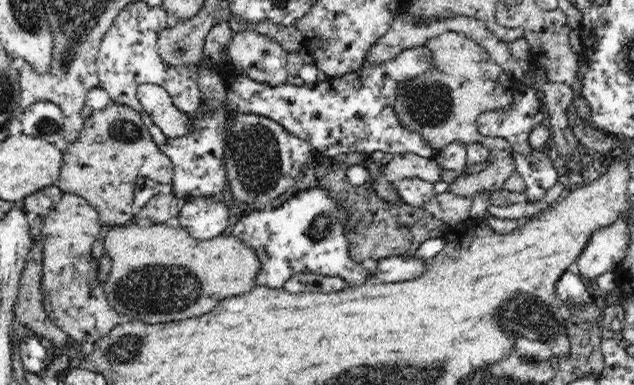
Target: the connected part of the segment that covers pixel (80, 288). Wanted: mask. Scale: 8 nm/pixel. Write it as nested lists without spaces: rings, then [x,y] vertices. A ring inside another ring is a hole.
[[[63,192],[57,206],[43,220],[39,235],[44,246],[40,282],[43,308],[73,341],[90,347],[126,319],[113,310],[105,297],[103,282],[97,281],[99,261],[93,257],[91,246],[103,228],[99,213],[86,198]]]

